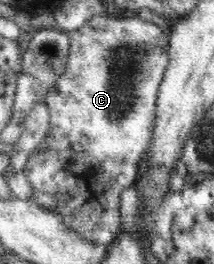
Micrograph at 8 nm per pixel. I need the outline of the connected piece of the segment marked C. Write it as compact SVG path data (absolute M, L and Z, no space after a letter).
M95 16L88 19L79 29L68 32L70 39L69 53L67 61L64 65L64 72L56 79L54 83L55 88L49 88L47 91L44 104L49 110L49 131L47 131L43 142L35 144L36 149L30 154L26 161L25 169L23 170L25 176L29 180L33 190L41 193L49 193L51 195L60 195L62 199L52 211L62 217L66 221L69 229L75 230L77 235L80 235L87 241L100 243L108 246L112 244L117 237L118 231L121 229L121 200L119 195L123 193L123 189L131 187L136 181L137 163L141 159L141 155L149 149L149 143L152 140L152 133L154 128L154 121L156 119L156 101L159 93L161 80L164 79L164 71L169 63L169 38L170 35L165 32L163 27L145 21L141 17L109 17L109 16Z

